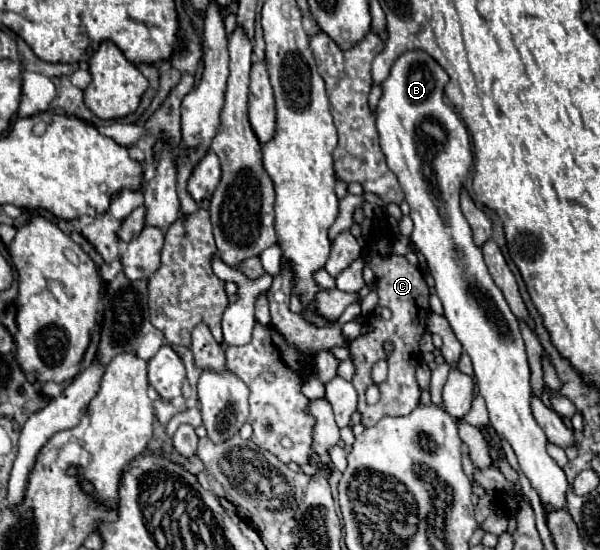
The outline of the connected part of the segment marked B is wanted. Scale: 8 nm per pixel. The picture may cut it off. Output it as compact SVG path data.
M406 51L400 55L382 83L384 93L376 107L380 145L412 209L414 231L410 239L426 257L430 275L436 281L436 293L444 305L444 317L472 359L478 389L490 413L490 425L514 449L520 471L540 495L542 507L566 509L566 475L548 455L548 439L532 417L530 367L518 319L490 277L482 249L472 241L472 229L460 209L460 189L468 175L472 153L466 125L444 99L446 83L446 71L428 53Z

